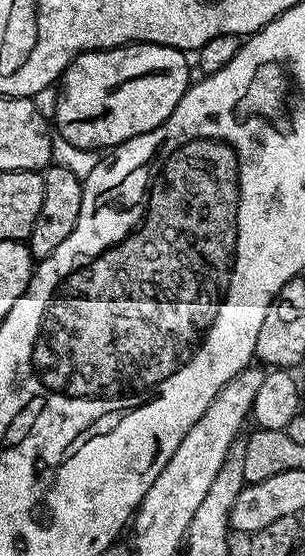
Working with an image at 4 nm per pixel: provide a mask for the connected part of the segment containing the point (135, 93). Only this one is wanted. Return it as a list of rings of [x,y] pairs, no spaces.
[[[146,43],[79,54],[57,85],[59,98],[53,125],[58,136],[73,143],[73,147],[104,151],[153,131],[169,119],[173,107],[177,107],[181,95],[192,84],[187,57],[184,50]]]

